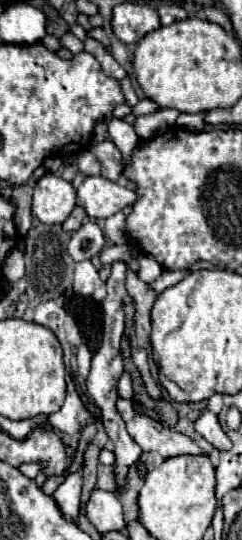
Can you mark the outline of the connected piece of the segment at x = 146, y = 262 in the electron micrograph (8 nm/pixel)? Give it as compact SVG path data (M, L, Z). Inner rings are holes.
M140 254L138 262L140 262L140 272L138 272L138 276L140 276L144 282L152 282L152 280L156 280L156 278L162 274L162 266L160 266L154 258L150 258L150 254Z

